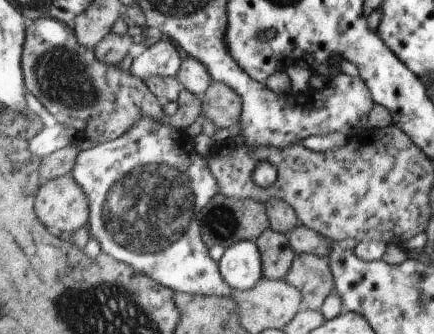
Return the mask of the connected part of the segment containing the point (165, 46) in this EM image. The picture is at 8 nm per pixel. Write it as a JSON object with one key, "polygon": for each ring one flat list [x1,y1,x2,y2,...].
{"polygon":[[161,39,134,58,128,71,143,81,153,75,174,78,178,65,181,63,172,41]]}

